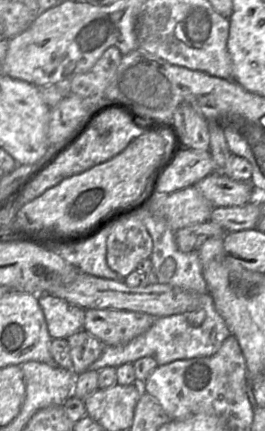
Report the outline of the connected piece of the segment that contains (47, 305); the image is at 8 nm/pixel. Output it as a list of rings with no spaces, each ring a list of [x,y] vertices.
[[[50,294],[37,295],[52,338],[68,338],[84,330],[85,309]]]

